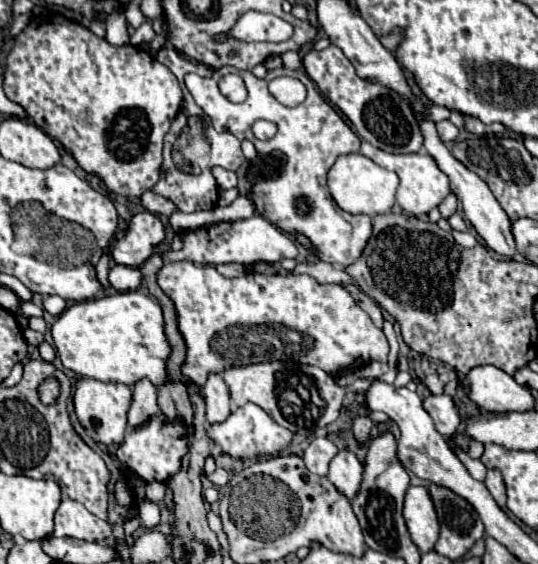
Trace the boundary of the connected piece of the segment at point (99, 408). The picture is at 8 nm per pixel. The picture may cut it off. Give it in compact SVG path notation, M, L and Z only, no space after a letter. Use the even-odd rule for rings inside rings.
M78 378L74 388L74 410L86 434L100 444L118 446L124 442L126 414L132 402L132 388L118 382L100 382L94 378Z

